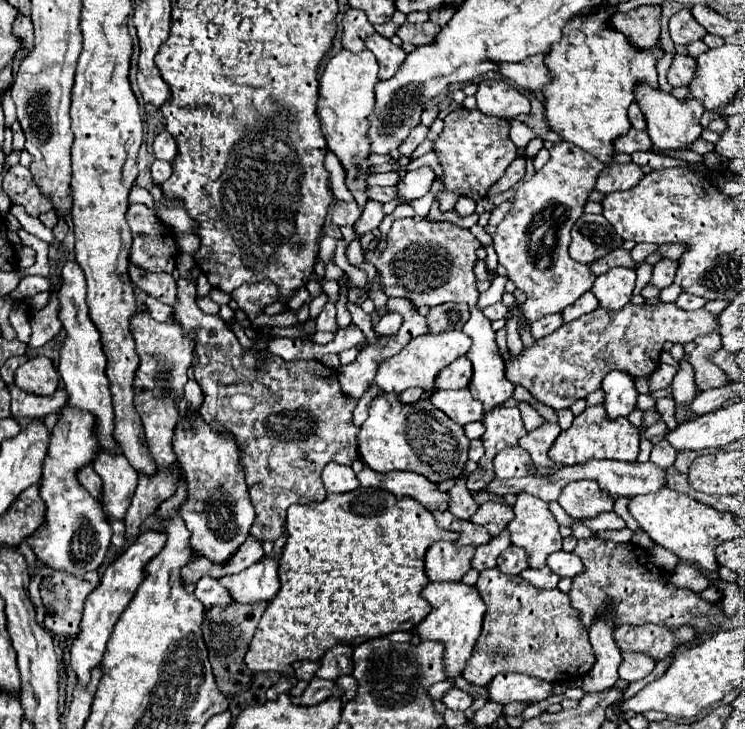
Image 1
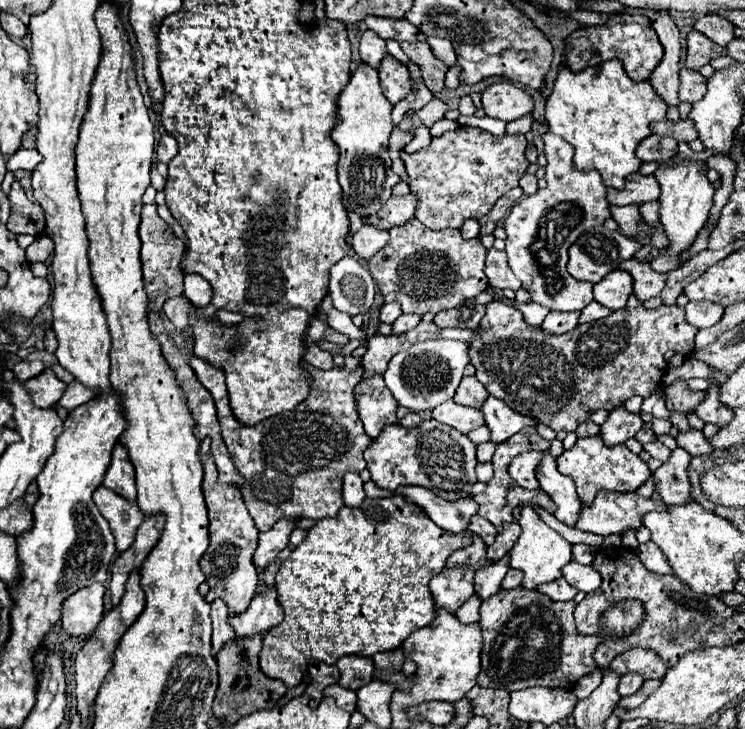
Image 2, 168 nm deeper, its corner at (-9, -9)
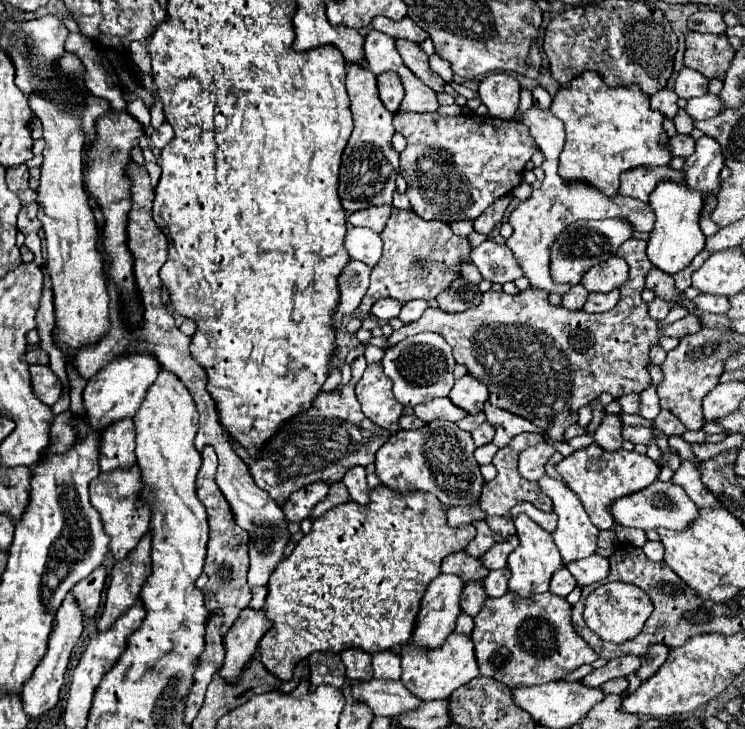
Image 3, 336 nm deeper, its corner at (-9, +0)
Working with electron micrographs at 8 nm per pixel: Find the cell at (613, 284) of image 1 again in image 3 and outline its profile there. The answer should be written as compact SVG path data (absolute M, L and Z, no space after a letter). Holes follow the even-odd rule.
M612 257L608 261L598 263L596 267L588 269L588 273L584 273L582 285L590 293L608 293L608 291L620 289L626 279L628 279L626 261L620 257Z

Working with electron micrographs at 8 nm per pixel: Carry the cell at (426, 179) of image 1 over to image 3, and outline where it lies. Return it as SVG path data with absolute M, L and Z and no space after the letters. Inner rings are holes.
M378 205L378 207L360 209L360 211L350 213L348 223L356 225L356 227L370 227L372 231L380 233L386 227L390 211L392 211L392 205Z

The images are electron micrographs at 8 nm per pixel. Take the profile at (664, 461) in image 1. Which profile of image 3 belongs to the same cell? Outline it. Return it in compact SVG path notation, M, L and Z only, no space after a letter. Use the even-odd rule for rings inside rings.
M624 425L622 435L624 435L626 441L642 443L642 445L648 445L648 443L654 439L652 429L648 429L648 427L630 427L630 425Z

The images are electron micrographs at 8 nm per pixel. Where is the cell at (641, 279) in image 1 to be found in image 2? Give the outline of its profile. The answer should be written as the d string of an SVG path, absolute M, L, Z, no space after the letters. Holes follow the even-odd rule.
M682 162L678 166L660 166L656 170L656 180L660 184L660 224L664 228L664 234L668 236L668 248L662 250L658 258L650 262L654 272L670 272L680 268L682 264L682 252L686 252L702 226L706 224L708 212L712 208L712 196L714 186L706 178L706 164L704 162Z

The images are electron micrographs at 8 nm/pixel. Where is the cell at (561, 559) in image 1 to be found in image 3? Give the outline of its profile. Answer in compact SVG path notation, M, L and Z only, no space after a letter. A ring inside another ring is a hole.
M592 555L592 557L578 559L574 563L566 563L566 569L572 571L572 575L580 587L586 587L586 585L592 585L592 583L606 579L608 571L610 571L608 559L600 557L600 555Z

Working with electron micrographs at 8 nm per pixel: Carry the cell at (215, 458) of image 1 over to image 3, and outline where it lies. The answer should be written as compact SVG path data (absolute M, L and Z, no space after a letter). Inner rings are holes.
M208 463L202 467L198 481L196 481L196 493L198 499L204 503L208 511L208 523L210 523L210 539L208 539L208 553L206 553L206 563L204 563L204 573L208 575L208 583L204 587L206 595L206 607L212 613L214 609L220 609L224 613L224 623L222 623L222 633L232 627L232 623L238 619L240 611L250 603L252 599L252 589L248 585L248 543L250 535L242 527L236 527L234 513L230 509L230 503L218 489L214 481L214 463Z

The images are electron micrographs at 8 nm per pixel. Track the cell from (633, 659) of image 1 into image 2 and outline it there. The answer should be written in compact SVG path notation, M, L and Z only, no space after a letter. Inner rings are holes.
M638 674L622 676L620 678L620 686L618 686L618 694L620 696L630 696L630 694L634 694L642 686L642 682L644 682L644 678L638 676Z

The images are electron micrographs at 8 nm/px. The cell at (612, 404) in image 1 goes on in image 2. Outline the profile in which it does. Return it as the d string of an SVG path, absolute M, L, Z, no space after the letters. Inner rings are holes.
M618 406L616 410L610 412L608 420L600 426L600 436L604 440L604 444L608 448L624 444L628 438L632 438L640 428L642 428L642 420L638 414L630 414L626 412L622 406Z

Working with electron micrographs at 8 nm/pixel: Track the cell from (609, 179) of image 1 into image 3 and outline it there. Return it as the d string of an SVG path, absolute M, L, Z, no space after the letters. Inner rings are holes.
M636 167L622 173L622 183L618 193L624 197L638 199L642 203L648 203L650 193L656 189L656 183L660 179L680 179L684 183L684 173L676 171L672 167Z

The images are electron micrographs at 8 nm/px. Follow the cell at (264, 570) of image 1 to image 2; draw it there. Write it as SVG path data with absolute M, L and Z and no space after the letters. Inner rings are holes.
M274 588L268 594L256 594L248 606L248 610L240 616L230 618L228 622L236 630L236 638L248 638L256 634L266 634L274 626L282 622L284 610L276 600Z

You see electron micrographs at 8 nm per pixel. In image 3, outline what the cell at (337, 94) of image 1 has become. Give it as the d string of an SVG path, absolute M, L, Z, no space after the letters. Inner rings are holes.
M360 63L346 65L346 89L350 97L350 109L354 117L354 131L348 139L348 145L342 153L340 165L340 185L338 195L342 199L342 207L352 213L364 207L392 203L392 193L396 189L396 175L398 175L398 153L392 147L392 113L384 107L376 87L376 75Z

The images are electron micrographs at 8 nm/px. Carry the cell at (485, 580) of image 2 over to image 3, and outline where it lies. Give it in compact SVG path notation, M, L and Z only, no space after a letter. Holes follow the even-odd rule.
M480 579L480 581L472 581L472 583L468 583L468 585L464 587L464 591L462 591L460 607L462 607L464 613L468 613L468 615L474 617L474 615L480 611L482 603L484 603L486 599L488 599L488 595L486 595L486 591L484 591L484 587L482 587L482 579Z

